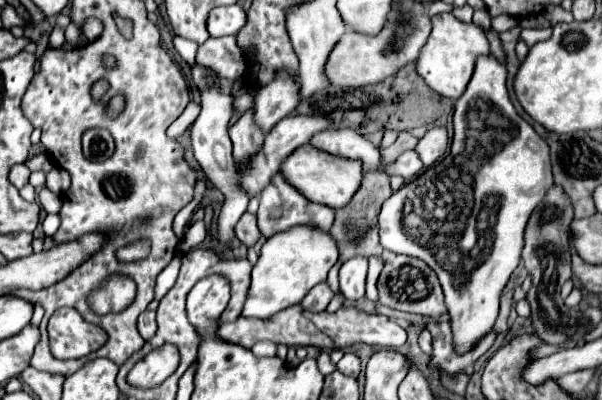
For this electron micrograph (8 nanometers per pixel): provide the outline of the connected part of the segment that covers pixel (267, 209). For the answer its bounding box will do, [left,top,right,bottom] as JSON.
[258,174,334,238]

